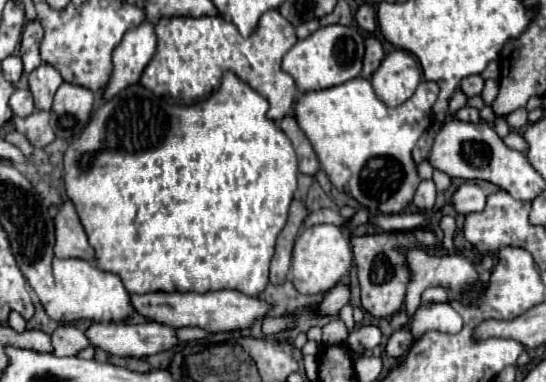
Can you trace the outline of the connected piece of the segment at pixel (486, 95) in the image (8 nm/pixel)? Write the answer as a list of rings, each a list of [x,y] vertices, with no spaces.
[[[487,79],[487,81],[485,81],[485,89],[483,89],[483,93],[481,93],[481,97],[483,97],[485,105],[491,105],[491,103],[493,103],[493,99],[497,97],[497,91],[499,91],[499,87],[497,87],[497,81],[493,81],[493,79]]]

